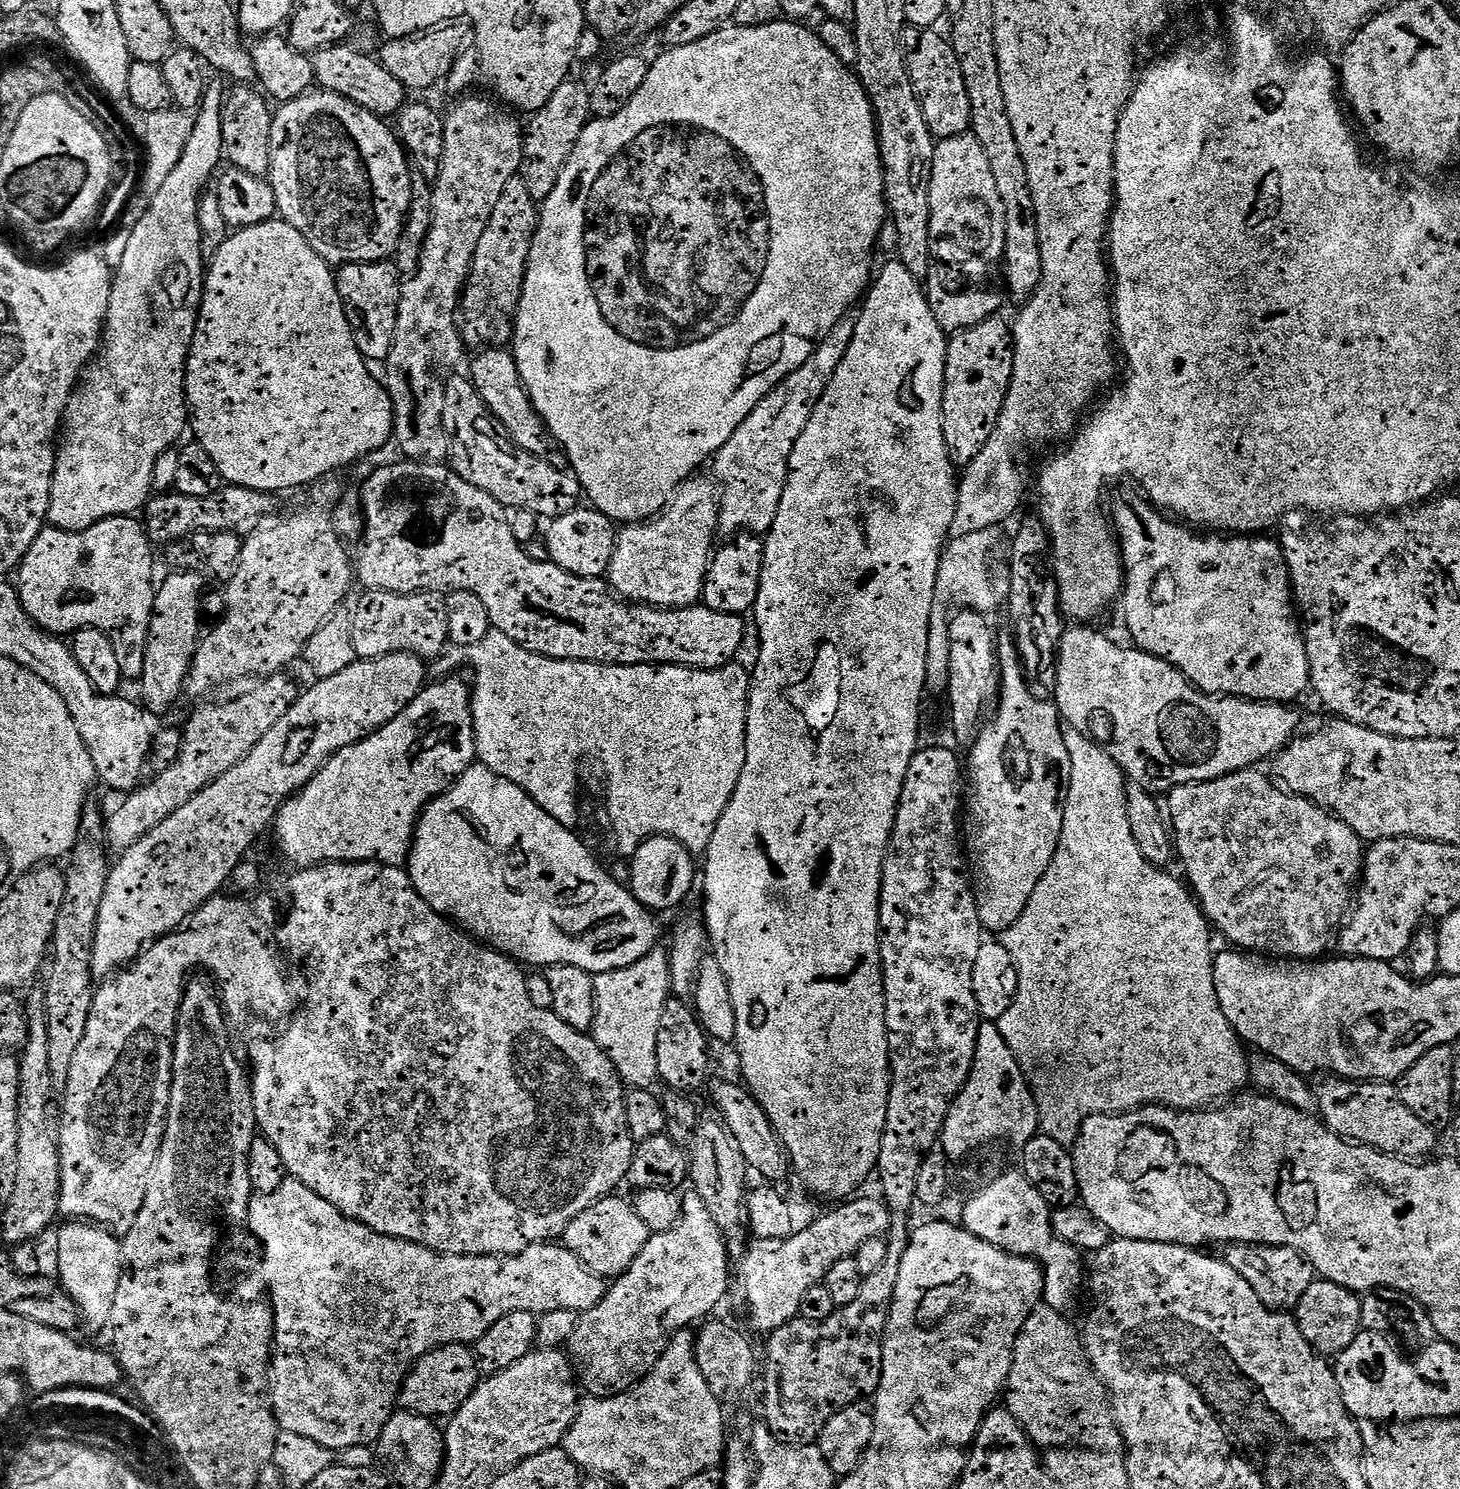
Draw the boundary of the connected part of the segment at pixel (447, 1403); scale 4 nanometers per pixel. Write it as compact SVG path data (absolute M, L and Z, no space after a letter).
M444 1344L413 1364L401 1385L399 1405L409 1412L429 1418L451 1417L473 1393L480 1381L475 1353L465 1344Z

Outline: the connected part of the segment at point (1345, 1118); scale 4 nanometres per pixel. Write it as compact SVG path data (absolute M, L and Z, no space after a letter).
M1328 1078L1324 1085L1315 1089L1319 1104L1319 1115L1324 1125L1332 1132L1337 1132L1345 1140L1351 1140L1358 1144L1364 1144L1368 1148L1376 1148L1385 1152L1387 1156L1399 1156L1401 1158L1428 1158L1433 1155L1436 1148L1437 1129L1431 1128L1418 1114L1413 1114L1406 1102L1402 1102L1400 1089L1395 1083L1381 1082L1379 1080L1345 1080L1343 1078Z

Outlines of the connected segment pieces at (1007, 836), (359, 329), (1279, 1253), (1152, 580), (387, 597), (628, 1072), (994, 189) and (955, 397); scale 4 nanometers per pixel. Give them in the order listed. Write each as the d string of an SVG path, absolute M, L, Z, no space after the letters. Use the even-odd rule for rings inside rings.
M1008 634L1000 636L995 649L999 677L998 699L994 704L996 713L988 725L985 723L976 732L970 744L972 753L969 754L968 760L966 756L966 807L962 812L962 832L966 837L966 856L970 861L970 879L976 894L980 927L985 933L1003 934L1007 928L1014 926L1014 922L1018 922L1018 918L1022 918L1022 910L1026 910L1030 894L1034 894L1034 890L1042 882L1042 874L1046 874L1058 850L1064 825L1064 812L1058 812L1058 808L1054 806L1054 798L1062 798L1062 788L1048 786L1046 792L1046 784L1034 782L1040 778L1044 780L1046 776L1044 774L1032 776L1032 770L1044 772L1042 762L1048 762L1048 756L1052 758L1058 756L1062 758L1062 762L1066 762L1070 754L1066 750L1060 711L1051 699L1043 700L1042 697L1032 693L1033 685L1024 674L1024 667L1013 637ZM1008 754L1010 758L1014 758L1012 760L1014 768L1022 768L1024 772L1022 778L1026 780L1026 786L1024 784L1020 786L1020 782L1016 782L1016 774L1010 776L1014 786L1008 786Z
M388 260L366 262L365 264L342 264L335 269L338 294L342 298L342 306L346 310L346 318L352 327L356 348L369 362L387 361L390 346L394 346L394 326L398 322L398 302L402 275L395 263Z
M1230 1244L1225 1252L1228 1253L1223 1253L1222 1259L1234 1266L1234 1270L1238 1270L1238 1274L1250 1282L1250 1290L1254 1290L1260 1301L1273 1310L1295 1309L1302 1294L1310 1290L1313 1280L1318 1276L1311 1262L1293 1248L1279 1248L1269 1244Z
M1139 493L1126 494L1110 508L1110 519L1120 543L1120 553L1124 559L1124 620L1128 623L1131 643L1142 652L1170 662L1200 692L1211 696L1238 696L1242 700L1262 700L1269 704L1291 705L1310 688L1308 679L1308 659L1302 621L1298 615L1295 599L1292 595L1292 579L1288 573L1288 563L1277 539L1266 534L1203 534L1171 517Z
M373 592L363 593L365 596L356 604L356 612L351 613L352 629L354 630L354 650L361 660L373 660L386 654L409 652L425 662L431 662L437 656L443 656L449 647L448 622L444 596L434 592Z
M664 950L646 954L646 958L634 962L634 966L601 972L594 979L596 1021L590 1035L609 1056L623 1083L633 1084L633 1089L651 1089L652 1083L657 1083L658 1018L662 1018L671 991L668 953Z
M971 131L962 133L961 136L946 138L937 143L934 150L934 162L930 174L930 250L937 261L949 264L952 268L965 268L968 272L984 272L991 264L999 265L1004 259L1004 247L1006 246L1006 210L1002 206L1002 194L998 194L998 182L994 173L990 170L990 162L986 159L986 150L982 142L972 135Z
M991 316L986 322L978 322L978 326L951 333L944 375L942 434L953 464L967 466L990 442L1010 390L1015 349L1013 325L1000 316Z

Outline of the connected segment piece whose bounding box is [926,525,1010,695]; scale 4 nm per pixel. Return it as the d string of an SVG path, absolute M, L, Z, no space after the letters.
M1001 527L950 538L940 556L938 576L935 578L935 594L932 603L930 634L927 635L926 690L932 695L943 695L948 689L948 665L950 657L949 619L953 610L972 609L985 616L1005 607L1010 594L1010 578L1007 574L994 576L990 568L990 554L1000 540Z

